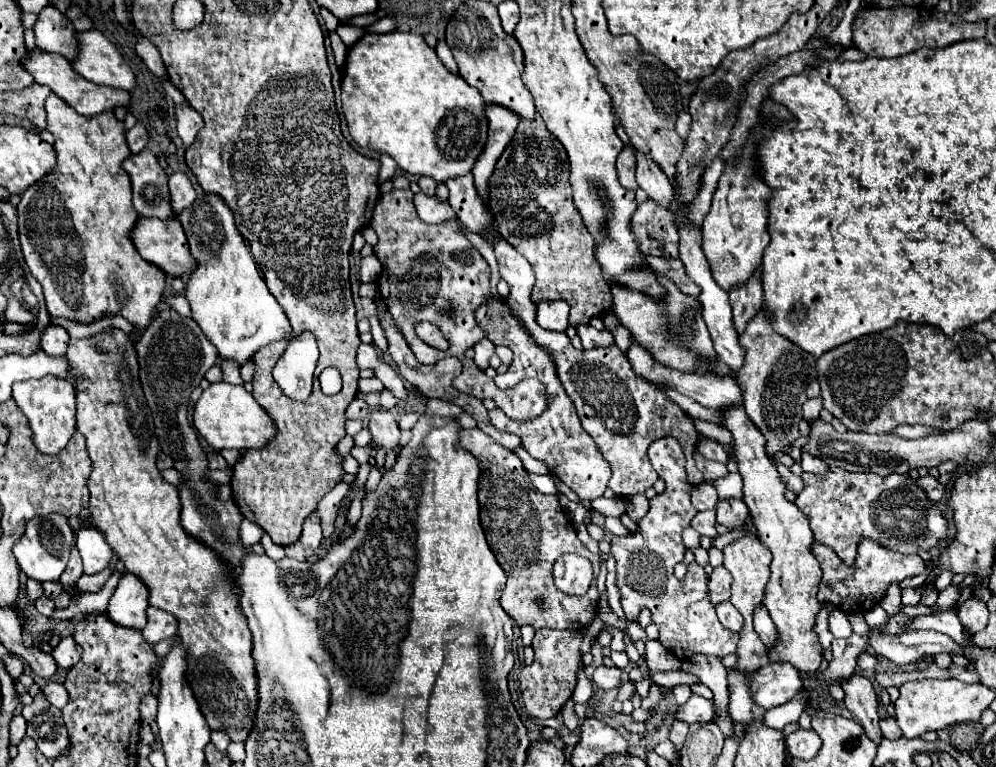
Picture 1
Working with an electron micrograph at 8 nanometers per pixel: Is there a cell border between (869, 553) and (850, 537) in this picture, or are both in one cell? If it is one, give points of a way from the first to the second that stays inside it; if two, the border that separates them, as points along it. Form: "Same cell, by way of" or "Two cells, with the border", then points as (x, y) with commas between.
Two cells, with the border (854, 566), (857, 559), (859, 544), (863, 540), (869, 539), (872, 540), (874, 543), (879, 544), (879, 546), (882, 546), (883, 548), (888, 548)

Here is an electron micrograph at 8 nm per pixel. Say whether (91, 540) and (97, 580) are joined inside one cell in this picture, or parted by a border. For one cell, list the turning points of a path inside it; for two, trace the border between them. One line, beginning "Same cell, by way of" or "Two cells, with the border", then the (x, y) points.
Two cells, with the border (84, 573), (88, 575), (101, 573), (109, 565), (109, 562), (112, 558), (112, 551)

